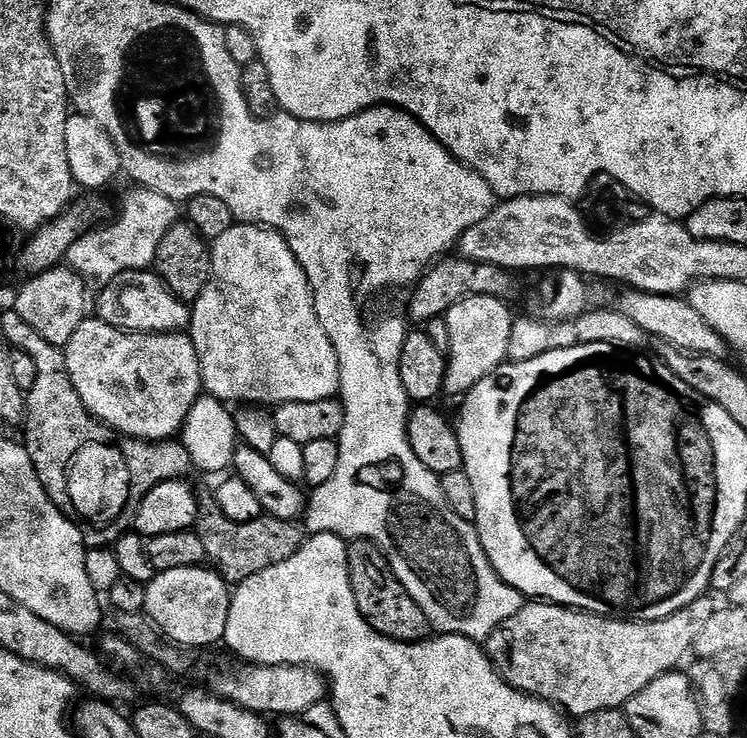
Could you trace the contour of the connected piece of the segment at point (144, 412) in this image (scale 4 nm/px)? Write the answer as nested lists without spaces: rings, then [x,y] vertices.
[[[86,318],[78,330],[74,330],[74,338],[64,349],[64,361],[66,370],[70,374],[70,382],[74,382],[74,390],[82,398],[86,410],[96,417],[100,423],[111,428],[113,432],[119,432],[122,436],[133,436],[135,440],[171,440],[183,429],[186,418],[194,406],[194,402],[200,399],[204,387],[204,379],[200,373],[200,363],[198,362],[198,350],[194,346],[191,335],[184,332],[124,332],[121,328],[115,328],[99,318]]]

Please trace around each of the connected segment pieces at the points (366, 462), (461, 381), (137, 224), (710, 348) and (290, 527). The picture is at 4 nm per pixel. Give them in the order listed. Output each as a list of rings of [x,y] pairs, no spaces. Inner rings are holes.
[[[200,20],[198,26],[200,26],[201,32],[195,35],[194,44],[204,44],[204,60],[208,60],[208,72],[212,72],[212,80],[216,80],[216,88],[220,88],[220,100],[224,100],[224,140],[220,140],[220,148],[216,148],[216,152],[212,152],[212,156],[204,156],[204,160],[192,160],[192,164],[180,164],[180,196],[184,196],[188,201],[193,200],[198,195],[222,198],[222,202],[226,202],[226,206],[230,206],[233,221],[275,228],[284,237],[284,241],[290,246],[294,258],[302,266],[308,284],[312,287],[312,305],[318,314],[318,322],[322,322],[322,330],[326,330],[326,338],[330,338],[330,342],[334,346],[340,367],[338,396],[344,405],[344,425],[338,437],[340,445],[338,470],[334,470],[330,482],[322,482],[322,486],[311,489],[306,500],[306,515],[302,520],[303,527],[312,534],[329,532],[335,536],[342,536],[349,542],[370,540],[377,544],[388,557],[398,582],[402,582],[402,586],[406,586],[410,598],[414,598],[414,602],[418,602],[418,606],[422,606],[426,618],[432,623],[432,627],[437,633],[445,636],[465,636],[477,642],[487,641],[488,635],[499,624],[506,622],[506,618],[514,618],[514,614],[518,614],[518,610],[522,610],[526,598],[521,592],[514,590],[514,586],[501,580],[499,574],[493,570],[492,563],[488,561],[488,556],[480,545],[480,536],[476,533],[475,523],[458,518],[458,514],[454,514],[454,510],[450,510],[450,506],[446,502],[446,494],[442,494],[440,477],[434,475],[430,470],[426,470],[426,466],[422,466],[422,462],[418,462],[418,458],[410,446],[408,441],[410,401],[400,377],[402,346],[410,331],[409,325],[404,325],[405,317],[403,315],[401,315],[402,317],[380,316],[377,320],[368,321],[364,317],[364,307],[379,292],[384,292],[387,288],[411,289],[425,271],[432,267],[437,258],[451,253],[448,251],[451,248],[453,251],[459,245],[462,234],[466,234],[466,230],[478,226],[478,222],[482,222],[482,218],[486,218],[486,214],[490,214],[496,209],[497,194],[482,174],[478,174],[469,164],[463,164],[462,161],[452,156],[450,150],[446,150],[446,146],[442,146],[442,142],[438,142],[438,138],[434,138],[434,134],[430,134],[430,130],[426,130],[426,126],[418,123],[409,112],[405,112],[402,108],[393,108],[390,104],[382,104],[378,108],[367,108],[365,112],[359,112],[350,118],[329,124],[299,120],[287,114],[273,114],[267,118],[256,116],[246,106],[244,91],[240,88],[242,68],[241,65],[234,62],[234,58],[230,58],[230,50],[226,50],[224,28],[221,25],[213,24],[211,20]]]
[[[467,296],[446,314],[449,326],[448,369],[444,375],[444,392],[463,397],[482,378],[486,378],[508,360],[513,317],[504,316],[503,299],[494,296]]]
[[[141,186],[132,189],[116,221],[109,228],[97,227],[91,232],[85,232],[78,242],[74,242],[74,246],[70,246],[67,267],[73,268],[89,289],[104,288],[111,280],[118,278],[118,274],[151,269],[156,262],[158,246],[162,246],[162,238],[166,238],[168,231],[181,219],[181,205],[165,194]]]
[[[624,290],[620,296],[618,311],[626,314],[630,322],[642,326],[642,330],[647,332],[652,338],[666,338],[674,346],[678,346],[684,352],[693,352],[703,356],[713,356],[719,360],[725,359],[729,355],[728,343],[704,321],[702,314],[690,306],[690,302],[683,295],[663,296],[653,292],[638,292],[635,290]]]
[[[201,495],[199,501],[200,512],[194,530],[202,538],[202,546],[206,546],[207,563],[229,585],[241,584],[246,578],[254,578],[254,574],[262,574],[262,570],[270,570],[270,566],[286,562],[286,558],[294,558],[306,539],[301,525],[291,520],[262,514],[254,522],[230,522],[222,514],[215,495]]]

